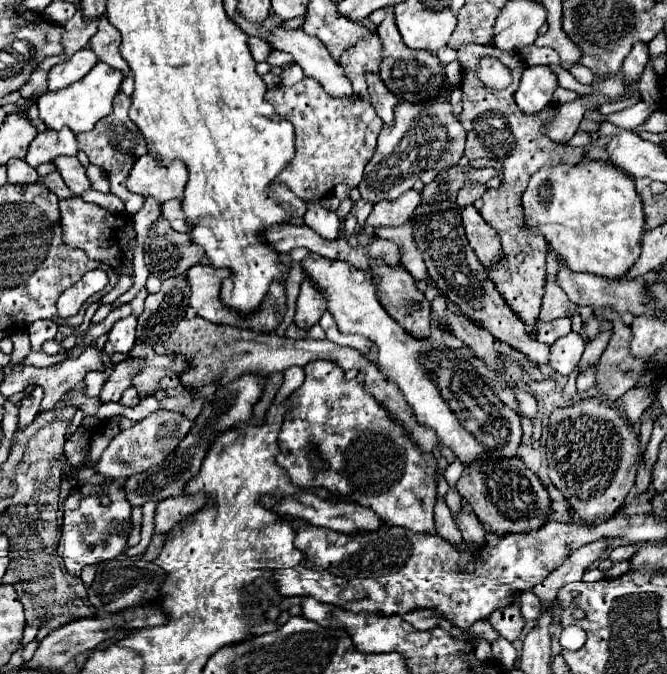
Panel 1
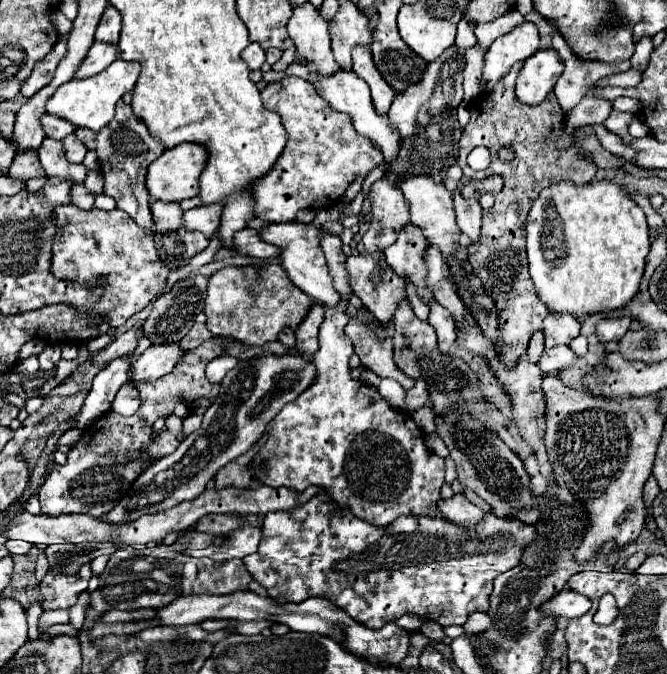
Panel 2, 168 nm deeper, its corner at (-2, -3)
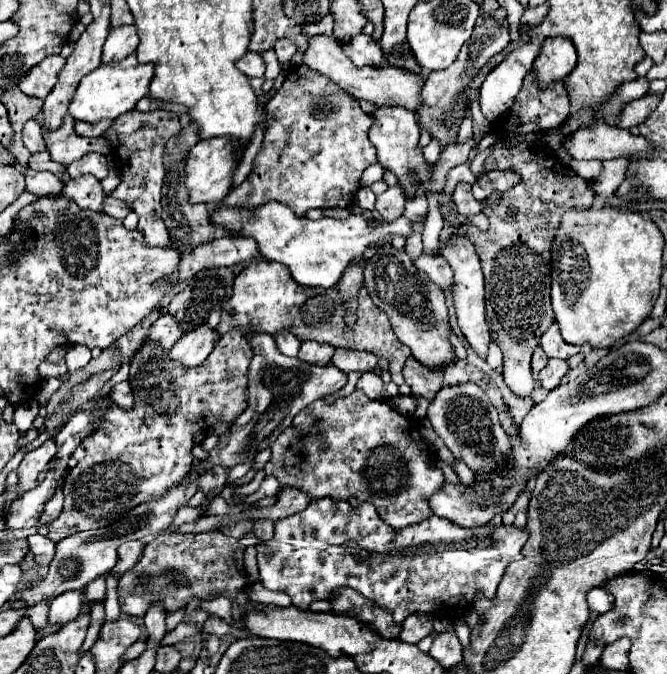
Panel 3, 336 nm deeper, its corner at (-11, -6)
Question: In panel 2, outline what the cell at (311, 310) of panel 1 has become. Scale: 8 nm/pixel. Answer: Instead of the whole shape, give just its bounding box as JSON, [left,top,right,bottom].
[296,303,324,357]

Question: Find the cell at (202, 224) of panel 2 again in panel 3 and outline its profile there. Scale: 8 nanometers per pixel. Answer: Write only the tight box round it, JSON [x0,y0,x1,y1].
[221,64,375,216]

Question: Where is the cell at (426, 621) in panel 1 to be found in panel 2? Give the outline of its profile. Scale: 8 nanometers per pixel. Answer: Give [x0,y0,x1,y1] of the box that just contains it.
[396,615,424,631]

